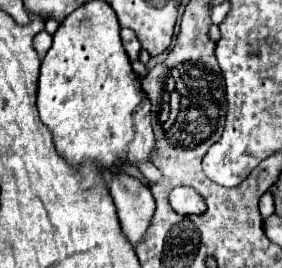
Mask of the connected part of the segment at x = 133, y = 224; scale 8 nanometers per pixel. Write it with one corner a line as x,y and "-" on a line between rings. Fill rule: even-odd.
113,178
109,192
117,206
123,236
133,246
139,246
151,226
155,212
155,198
151,190
147,184
135,182
135,178

